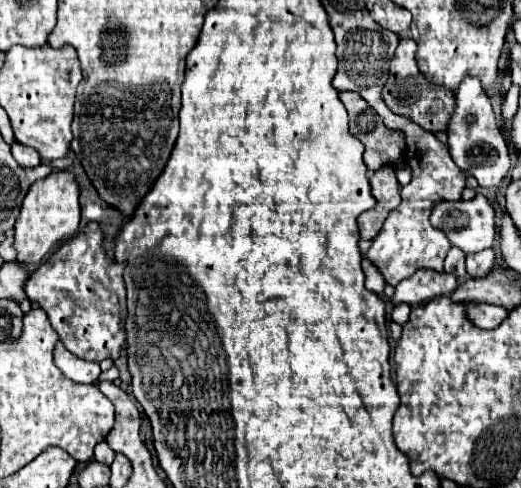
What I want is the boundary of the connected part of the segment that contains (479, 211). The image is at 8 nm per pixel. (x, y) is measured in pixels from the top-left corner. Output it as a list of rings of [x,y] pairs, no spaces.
[[[475,195],[469,201],[439,201],[429,215],[429,221],[435,229],[443,231],[453,245],[465,253],[477,253],[493,245],[495,239],[495,211],[483,195]]]

